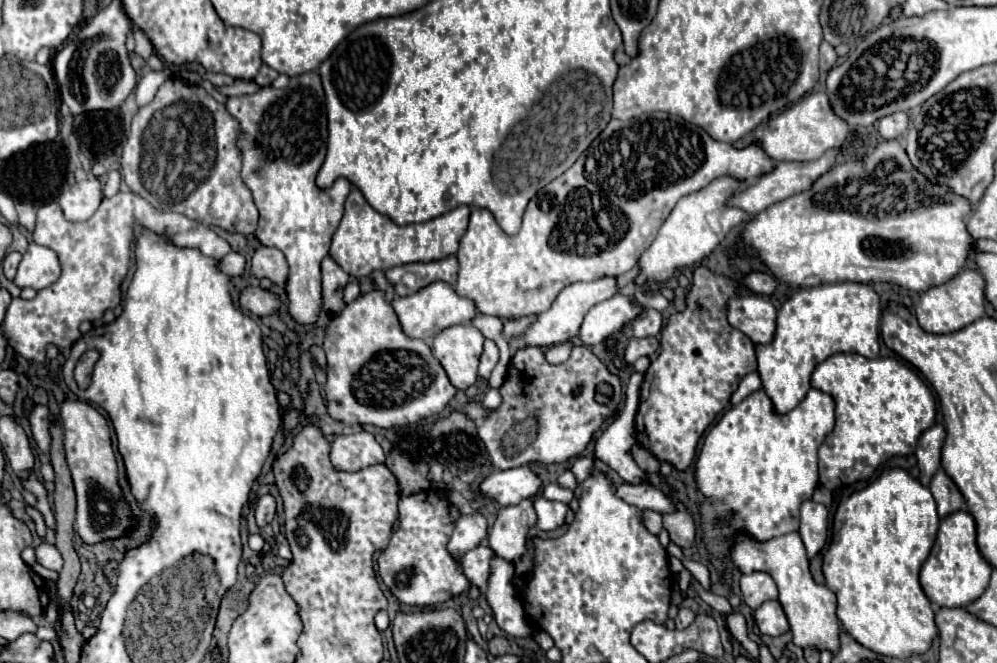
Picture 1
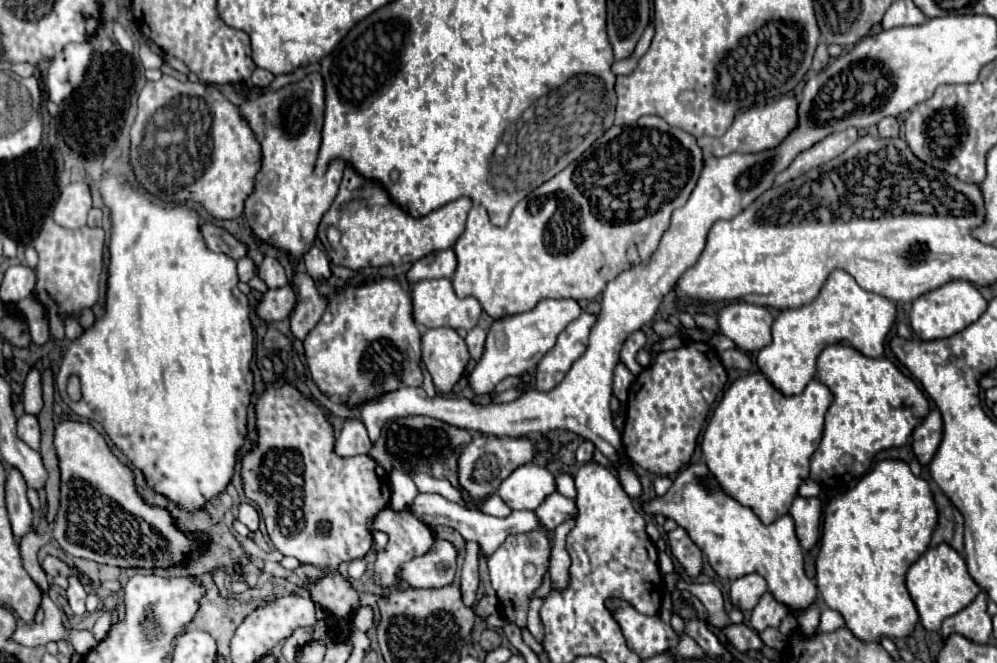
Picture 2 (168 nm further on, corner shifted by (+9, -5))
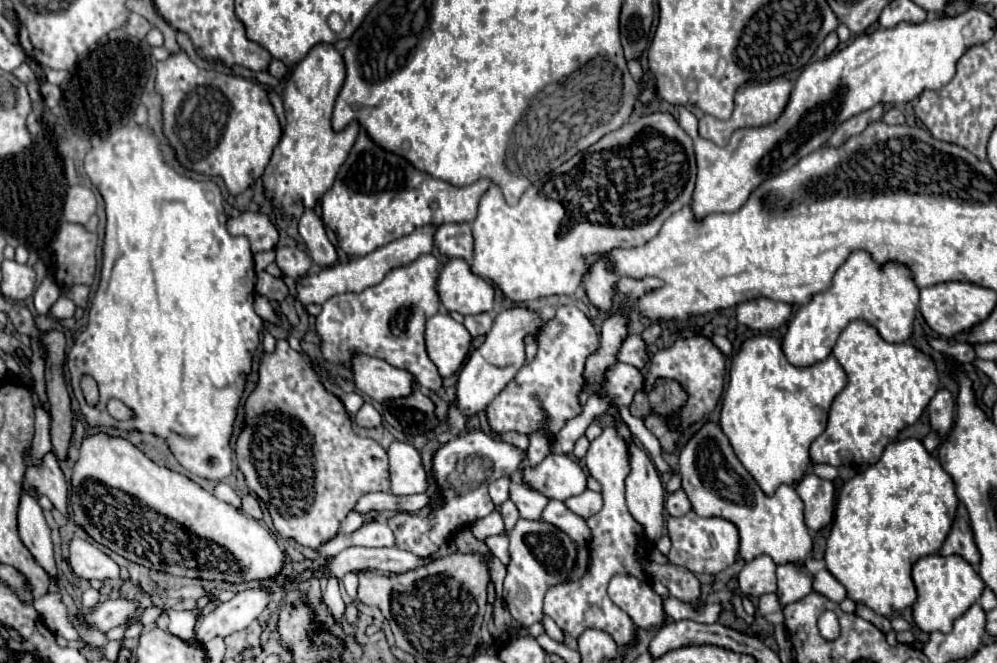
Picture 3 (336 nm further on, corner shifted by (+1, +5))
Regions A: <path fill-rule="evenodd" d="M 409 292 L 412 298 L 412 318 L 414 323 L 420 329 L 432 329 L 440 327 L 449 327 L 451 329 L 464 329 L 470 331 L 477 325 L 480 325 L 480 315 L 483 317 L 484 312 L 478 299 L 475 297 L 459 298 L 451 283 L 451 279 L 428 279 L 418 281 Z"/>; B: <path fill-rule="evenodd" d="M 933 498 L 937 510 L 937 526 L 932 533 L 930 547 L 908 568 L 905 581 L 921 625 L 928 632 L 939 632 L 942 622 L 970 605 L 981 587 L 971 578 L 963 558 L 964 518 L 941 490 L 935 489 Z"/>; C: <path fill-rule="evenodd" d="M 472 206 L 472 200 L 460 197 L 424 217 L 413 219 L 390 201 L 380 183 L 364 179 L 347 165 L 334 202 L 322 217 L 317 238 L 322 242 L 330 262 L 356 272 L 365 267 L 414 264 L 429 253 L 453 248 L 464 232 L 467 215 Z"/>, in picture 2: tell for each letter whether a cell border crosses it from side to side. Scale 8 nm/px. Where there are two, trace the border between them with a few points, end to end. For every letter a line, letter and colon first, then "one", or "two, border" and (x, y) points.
A: one
B: two, border (930, 547), (944, 541), (962, 554)
C: one

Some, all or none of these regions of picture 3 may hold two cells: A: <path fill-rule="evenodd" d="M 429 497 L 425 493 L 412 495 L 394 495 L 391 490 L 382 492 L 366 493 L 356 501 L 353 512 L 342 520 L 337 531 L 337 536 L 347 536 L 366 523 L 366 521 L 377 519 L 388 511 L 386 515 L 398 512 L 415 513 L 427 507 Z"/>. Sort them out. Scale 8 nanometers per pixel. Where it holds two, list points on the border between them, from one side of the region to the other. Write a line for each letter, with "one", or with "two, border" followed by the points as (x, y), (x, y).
A: two, border (353, 512), (363, 514), (376, 510), (380, 514)

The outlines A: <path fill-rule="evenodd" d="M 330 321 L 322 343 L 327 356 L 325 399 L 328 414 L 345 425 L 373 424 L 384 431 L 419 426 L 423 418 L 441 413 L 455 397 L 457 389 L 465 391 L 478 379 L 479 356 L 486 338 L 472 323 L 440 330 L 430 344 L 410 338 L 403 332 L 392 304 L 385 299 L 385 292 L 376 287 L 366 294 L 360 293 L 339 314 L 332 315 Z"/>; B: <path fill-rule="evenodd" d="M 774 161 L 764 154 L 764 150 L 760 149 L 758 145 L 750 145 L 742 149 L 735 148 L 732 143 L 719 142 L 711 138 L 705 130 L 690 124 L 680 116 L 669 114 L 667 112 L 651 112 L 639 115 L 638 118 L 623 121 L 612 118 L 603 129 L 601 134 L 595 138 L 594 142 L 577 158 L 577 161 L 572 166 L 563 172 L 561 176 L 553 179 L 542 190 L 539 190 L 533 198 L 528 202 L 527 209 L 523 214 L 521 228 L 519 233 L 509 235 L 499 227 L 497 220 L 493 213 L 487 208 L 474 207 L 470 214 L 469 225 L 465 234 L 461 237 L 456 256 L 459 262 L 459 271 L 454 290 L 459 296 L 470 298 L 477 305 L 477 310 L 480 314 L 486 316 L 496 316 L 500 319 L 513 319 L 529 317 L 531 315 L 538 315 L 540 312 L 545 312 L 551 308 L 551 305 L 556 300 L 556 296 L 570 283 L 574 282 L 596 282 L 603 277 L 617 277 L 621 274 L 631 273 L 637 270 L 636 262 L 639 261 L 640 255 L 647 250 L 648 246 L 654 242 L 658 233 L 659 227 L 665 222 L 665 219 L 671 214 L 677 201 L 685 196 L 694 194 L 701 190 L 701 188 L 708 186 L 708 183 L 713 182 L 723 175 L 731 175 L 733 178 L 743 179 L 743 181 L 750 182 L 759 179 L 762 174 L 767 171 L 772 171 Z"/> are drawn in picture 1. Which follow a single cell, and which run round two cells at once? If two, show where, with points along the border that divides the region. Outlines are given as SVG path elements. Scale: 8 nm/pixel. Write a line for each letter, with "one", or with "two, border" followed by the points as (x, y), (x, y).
A: two, border (430, 344), (432, 356), (456, 389)
B: one

